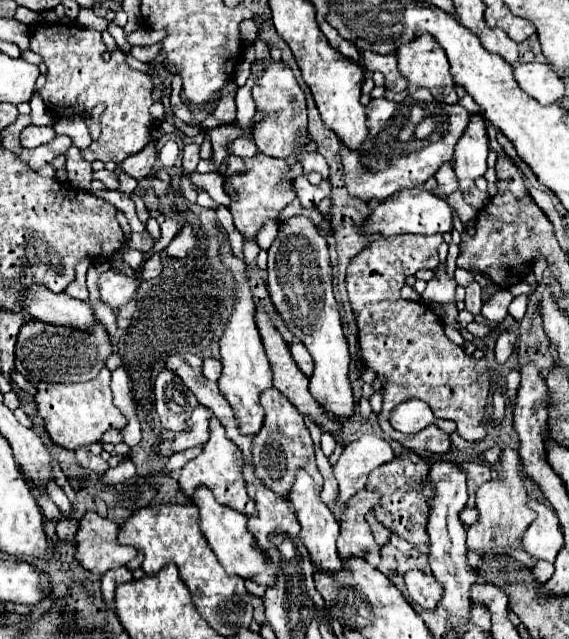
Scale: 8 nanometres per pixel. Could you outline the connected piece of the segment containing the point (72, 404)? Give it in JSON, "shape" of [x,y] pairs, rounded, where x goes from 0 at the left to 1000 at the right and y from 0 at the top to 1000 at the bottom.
{"shape":[[[181,574],[181,581],[174,581],[167,593],[149,599],[69,599],[65,618],[58,624],[93,693],[114,703],[135,703],[142,696],[170,693],[188,671],[220,668],[223,659],[199,634],[199,615],[192,609],[192,599],[195,581],[188,574]]]}

